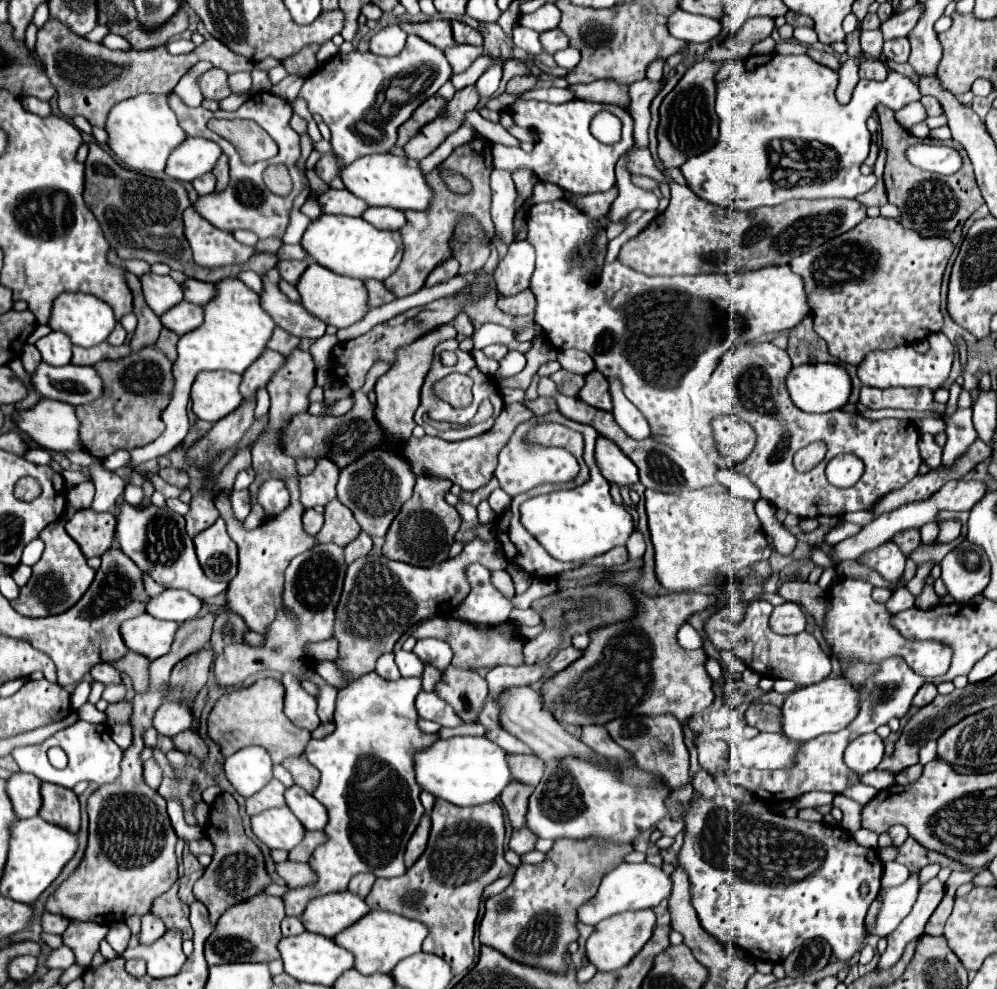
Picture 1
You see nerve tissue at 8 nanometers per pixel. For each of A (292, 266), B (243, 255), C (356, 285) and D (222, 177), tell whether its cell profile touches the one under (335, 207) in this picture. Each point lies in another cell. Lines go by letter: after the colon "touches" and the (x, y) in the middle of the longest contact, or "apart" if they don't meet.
A: apart
B: apart
C: apart
D: apart

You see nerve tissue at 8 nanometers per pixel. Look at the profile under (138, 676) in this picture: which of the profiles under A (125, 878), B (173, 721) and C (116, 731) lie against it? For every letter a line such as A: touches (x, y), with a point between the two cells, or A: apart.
A: touches (149, 680)
B: apart
C: apart

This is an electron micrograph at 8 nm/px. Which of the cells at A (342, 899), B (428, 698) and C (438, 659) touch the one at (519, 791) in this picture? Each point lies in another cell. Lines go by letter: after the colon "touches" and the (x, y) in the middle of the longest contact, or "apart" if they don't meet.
A: apart
B: apart
C: apart

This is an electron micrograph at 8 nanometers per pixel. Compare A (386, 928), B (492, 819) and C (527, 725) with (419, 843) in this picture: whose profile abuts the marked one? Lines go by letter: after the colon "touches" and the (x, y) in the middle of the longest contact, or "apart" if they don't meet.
A: apart
B: touches (426, 844)
C: apart

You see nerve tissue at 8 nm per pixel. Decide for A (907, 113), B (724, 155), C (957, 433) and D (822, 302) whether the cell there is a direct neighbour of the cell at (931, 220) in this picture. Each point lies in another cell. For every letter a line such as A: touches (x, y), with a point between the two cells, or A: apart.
A: touches (901, 125)
B: touches (879, 105)
C: apart
D: touches (907, 227)

